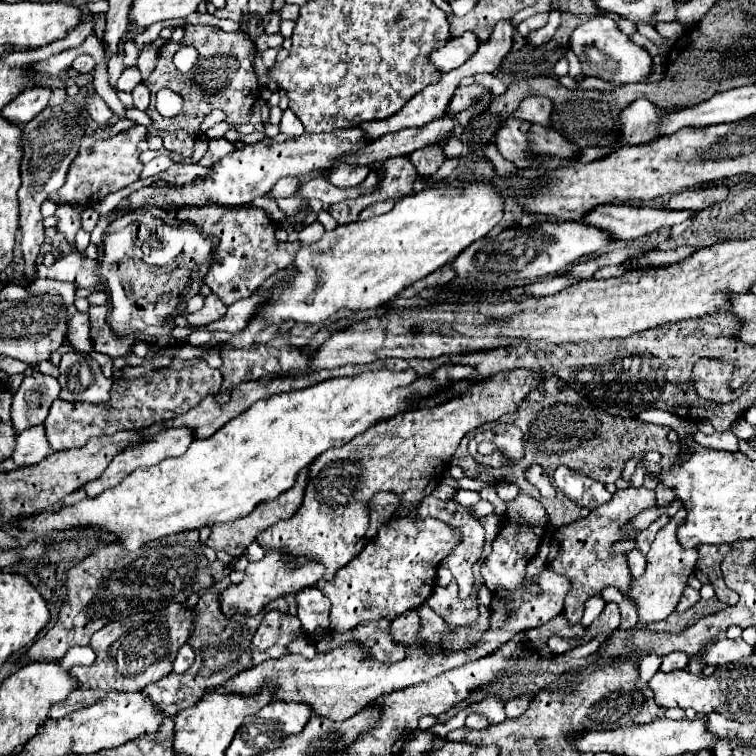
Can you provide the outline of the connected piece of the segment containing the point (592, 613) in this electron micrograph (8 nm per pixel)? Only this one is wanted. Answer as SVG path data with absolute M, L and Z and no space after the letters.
M597 597L597 603L587 603L581 623L589 627L589 625L593 623L593 619L595 619L595 617L599 617L599 613L601 613L601 611L603 611L603 597Z

